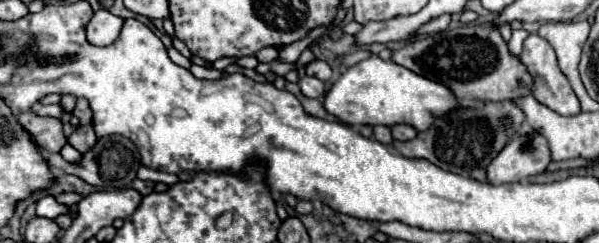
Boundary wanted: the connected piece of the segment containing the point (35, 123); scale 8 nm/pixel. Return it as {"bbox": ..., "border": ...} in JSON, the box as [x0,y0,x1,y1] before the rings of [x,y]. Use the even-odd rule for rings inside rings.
{"bbox":[17,111,67,153],"border":[[[27,111],[27,113],[21,113],[17,121],[29,133],[31,141],[45,153],[59,153],[61,147],[67,143],[67,137],[63,135],[59,119],[39,117]]]}

